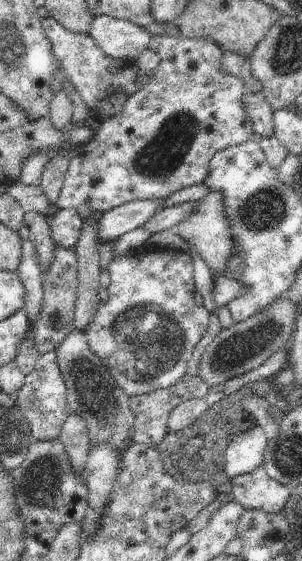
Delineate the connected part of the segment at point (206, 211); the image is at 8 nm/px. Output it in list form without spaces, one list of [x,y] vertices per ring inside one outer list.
[[[209,192],[195,203],[195,208],[182,220],[179,221],[172,231],[178,237],[194,245],[201,257],[211,270],[212,279],[218,274],[225,273],[225,267],[231,256],[233,243],[229,232],[229,223],[224,215],[223,194]]]

